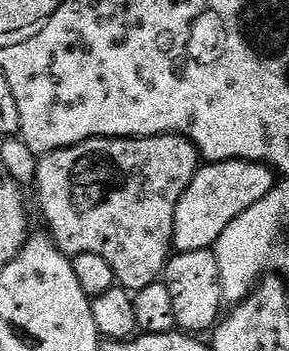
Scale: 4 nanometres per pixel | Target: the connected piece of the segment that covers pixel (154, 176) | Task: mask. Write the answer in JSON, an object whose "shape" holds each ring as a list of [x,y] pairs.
{"shape":[[[166,133],[156,137],[90,137],[87,141],[70,145],[68,149],[58,149],[40,156],[33,185],[34,188],[39,188],[39,209],[47,220],[48,227],[46,228],[49,230],[51,240],[55,243],[55,248],[68,255],[77,253],[101,255],[101,259],[105,259],[105,263],[113,267],[116,282],[134,294],[149,287],[149,283],[160,280],[163,268],[167,265],[167,258],[173,253],[171,240],[173,239],[173,215],[177,211],[177,203],[181,203],[181,195],[185,195],[185,187],[189,187],[189,183],[200,167],[201,158],[195,150],[195,145],[189,138],[179,137],[176,133]]]}

